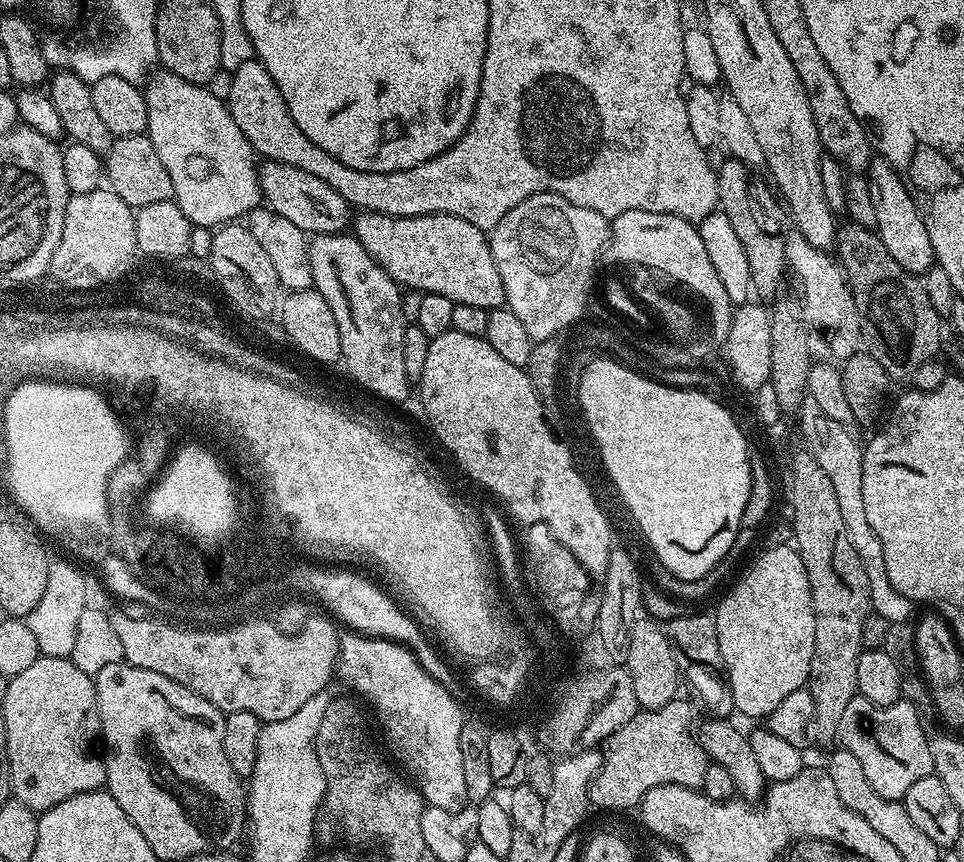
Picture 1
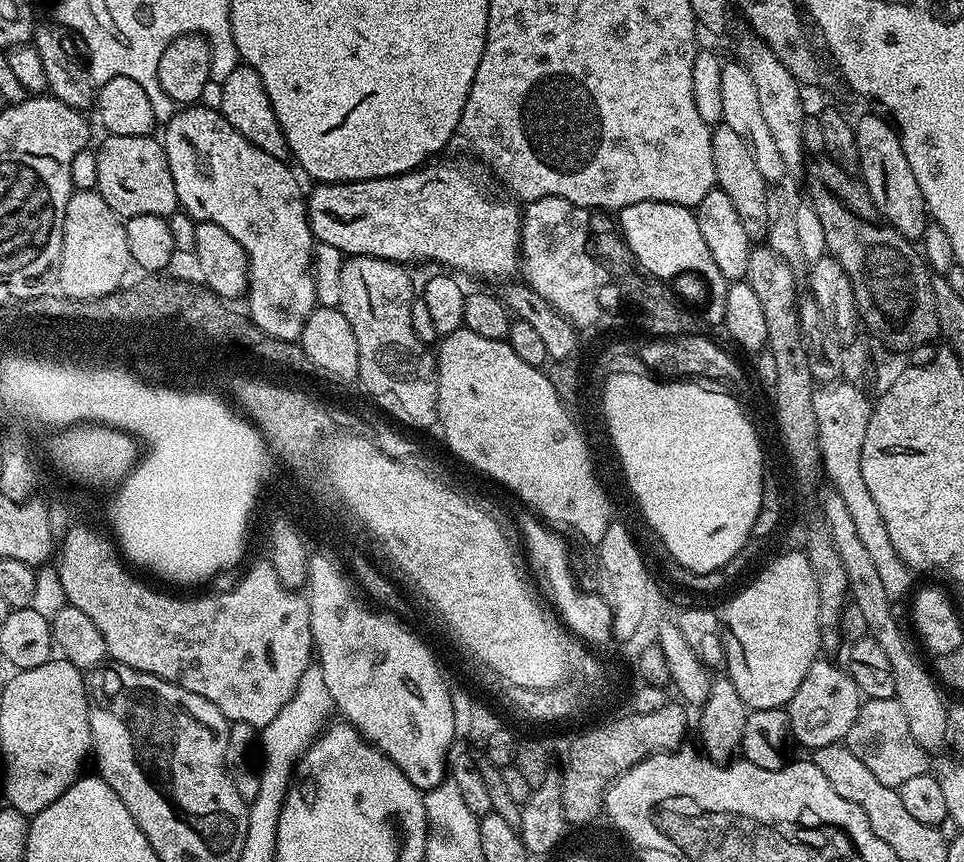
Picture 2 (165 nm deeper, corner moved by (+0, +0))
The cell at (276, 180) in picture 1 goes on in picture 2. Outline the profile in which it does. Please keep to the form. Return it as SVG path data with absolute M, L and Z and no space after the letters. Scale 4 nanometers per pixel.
M431 164L400 176L383 176L381 180L317 183L316 189L306 196L308 224L312 227L313 237L348 256L373 256L405 266L413 266L419 260L433 260L436 264L445 264L448 267L445 269L453 273L465 272L468 276L499 282L515 277L512 275L515 272L517 275L521 267L521 209L516 209L515 203L507 204L504 200L488 196L487 190L466 169L456 164Z

